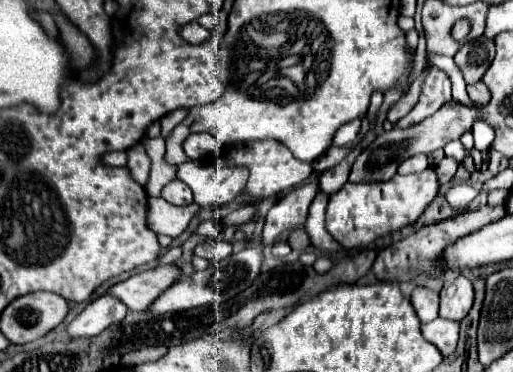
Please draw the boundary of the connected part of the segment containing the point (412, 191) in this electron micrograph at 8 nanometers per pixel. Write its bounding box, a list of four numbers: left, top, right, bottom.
[327,166,439,250]

